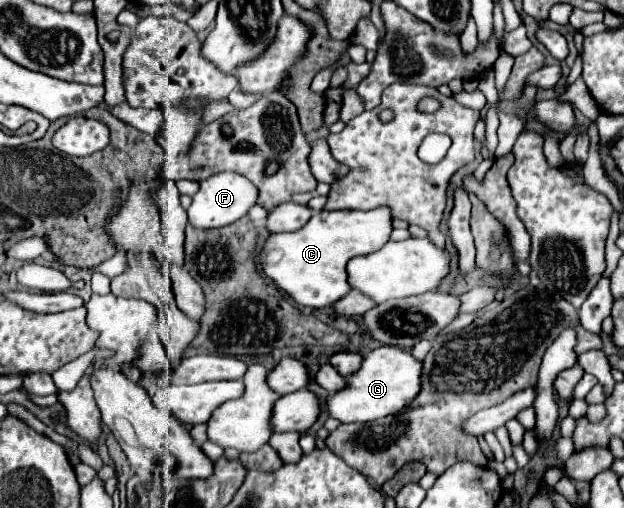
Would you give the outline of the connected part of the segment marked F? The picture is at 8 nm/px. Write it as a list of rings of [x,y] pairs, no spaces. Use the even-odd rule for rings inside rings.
[[[220,172],[200,182],[200,190],[194,194],[194,200],[188,208],[188,220],[196,228],[220,228],[246,216],[250,206],[256,204],[256,198],[258,190],[246,176],[240,176],[236,172]]]

